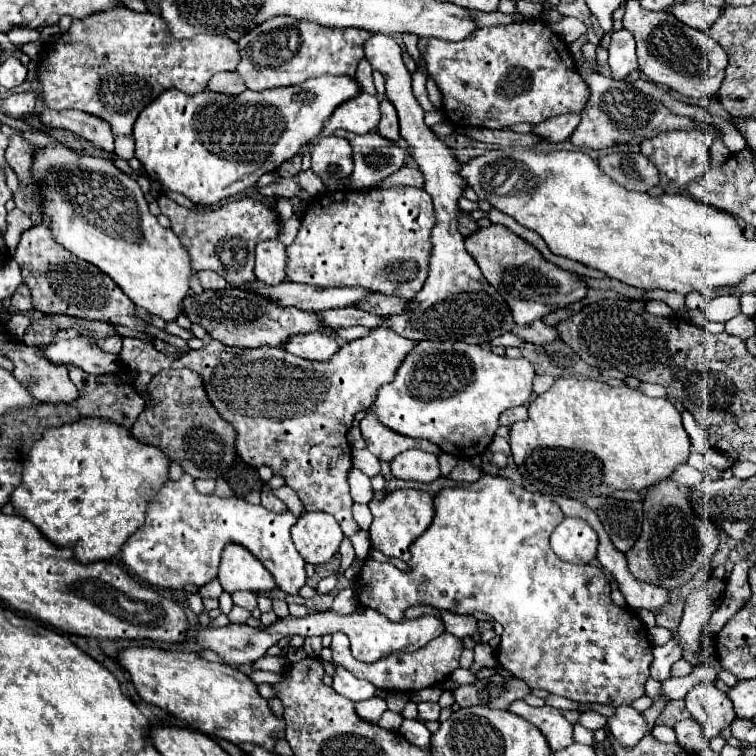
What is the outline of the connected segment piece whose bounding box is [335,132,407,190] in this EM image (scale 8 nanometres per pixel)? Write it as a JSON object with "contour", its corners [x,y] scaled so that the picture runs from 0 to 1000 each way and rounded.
{"contour":[[[464,175],[443,177],[459,183],[467,196],[470,225],[462,233],[467,251],[496,249],[504,238],[509,238],[536,217],[536,209],[528,206],[538,206],[538,198],[520,185],[501,180],[501,175],[488,175],[480,180]]]}

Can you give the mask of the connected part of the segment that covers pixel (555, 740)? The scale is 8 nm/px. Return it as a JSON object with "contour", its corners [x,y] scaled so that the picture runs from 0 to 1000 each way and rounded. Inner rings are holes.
{"contour":[[[681,926],[673,934],[673,939],[679,944],[700,952],[702,958],[708,958],[724,976],[731,995],[742,992],[758,981],[758,960],[747,952],[742,939],[737,939],[731,934],[708,937],[708,934],[700,934],[694,926]]]}

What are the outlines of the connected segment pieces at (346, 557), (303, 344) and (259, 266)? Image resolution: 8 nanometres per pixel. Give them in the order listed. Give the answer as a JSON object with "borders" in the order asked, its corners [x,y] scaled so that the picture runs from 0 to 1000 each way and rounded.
{"borders":[[[[459,710],[454,713],[448,725],[448,731],[452,735],[450,755],[456,757],[459,751],[466,746],[470,737],[468,725]]],[[[398,442],[382,447],[374,460],[396,474],[433,479],[443,466],[448,466],[448,452],[438,442]]],[[[369,315],[340,323],[340,344],[337,344],[340,370],[351,373],[353,378],[372,376],[377,370],[377,354],[380,354],[380,333],[377,323]]]]}

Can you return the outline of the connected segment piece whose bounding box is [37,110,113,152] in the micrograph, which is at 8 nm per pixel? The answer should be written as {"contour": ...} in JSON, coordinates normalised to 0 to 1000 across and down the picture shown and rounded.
{"contour":[[[57,146],[54,151],[49,151],[49,156],[54,159],[54,164],[65,167],[65,169],[83,169],[91,172],[118,188],[123,188],[126,193],[149,201],[149,180],[147,180],[147,169],[142,167],[139,159],[112,151],[107,146]]]}

